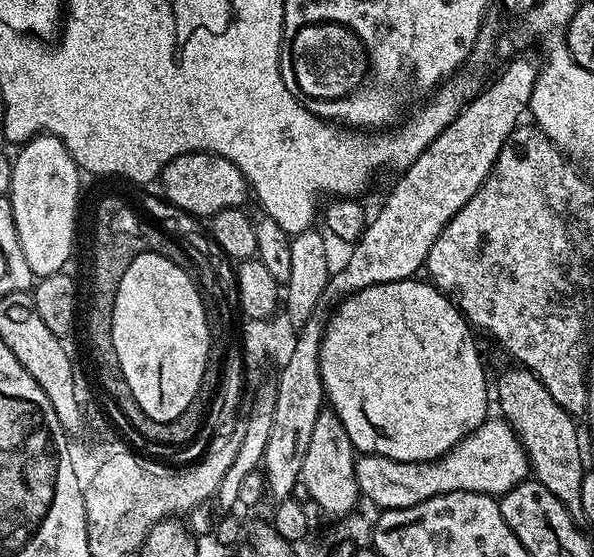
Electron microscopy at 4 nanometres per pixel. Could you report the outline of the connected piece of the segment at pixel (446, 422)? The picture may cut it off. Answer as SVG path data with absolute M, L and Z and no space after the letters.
M405 278L403 282L378 282L375 286L364 288L355 294L349 294L334 313L329 315L324 332L324 340L320 344L320 376L325 401L329 409L340 416L340 424L344 424L344 432L348 432L348 440L352 440L355 451L359 455L379 454L392 460L405 462L431 462L441 454L448 453L456 443L464 440L476 427L485 422L486 411L486 370L482 367L482 358L478 355L478 346L474 343L475 331L472 329L462 311L454 305L447 295L429 281L418 282L414 278Z

